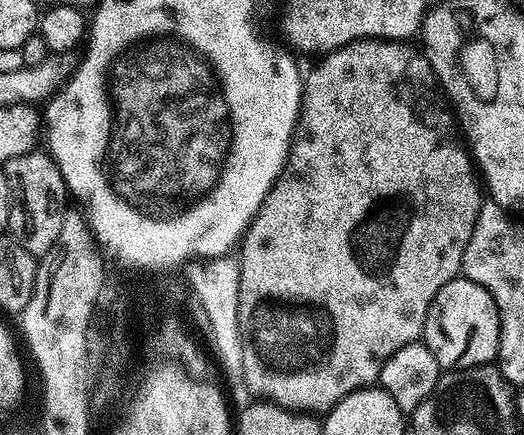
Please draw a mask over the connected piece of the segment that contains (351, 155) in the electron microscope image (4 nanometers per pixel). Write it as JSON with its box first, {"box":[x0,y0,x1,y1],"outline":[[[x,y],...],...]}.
{"box":[237,37,485,414],"outline":[[[372,37],[370,39],[364,39],[361,41],[351,41],[348,45],[343,45],[340,49],[335,49],[331,53],[326,54],[322,58],[323,61],[315,70],[310,74],[306,74],[303,83],[303,98],[299,104],[299,124],[295,127],[294,140],[291,143],[291,151],[287,155],[287,162],[283,164],[283,172],[279,174],[279,178],[273,183],[273,187],[265,195],[265,199],[261,203],[261,207],[257,211],[257,215],[247,226],[246,233],[241,238],[241,248],[237,253],[237,260],[239,263],[239,269],[243,272],[243,285],[242,285],[242,315],[243,315],[243,328],[242,335],[247,337],[247,354],[243,356],[243,384],[246,392],[249,394],[256,393],[256,398],[262,399],[264,402],[280,405],[282,409],[294,409],[296,411],[302,411],[304,413],[311,414],[311,335],[315,335],[315,325],[311,321],[325,321],[325,323],[319,323],[317,327],[317,337],[325,337],[329,335],[331,331],[335,333],[333,337],[337,339],[337,343],[345,345],[347,347],[347,353],[345,353],[345,363],[347,363],[347,377],[345,377],[345,385],[353,387],[353,393],[356,393],[358,389],[365,389],[374,386],[379,379],[379,372],[382,371],[384,363],[396,353],[401,351],[401,347],[406,345],[414,345],[422,338],[423,328],[425,327],[425,319],[427,318],[427,312],[429,307],[433,303],[433,299],[437,295],[437,291],[441,291],[441,287],[445,287],[447,281],[452,281],[454,277],[460,276],[463,267],[463,252],[465,247],[469,243],[469,235],[473,235],[473,227],[475,226],[475,220],[479,214],[479,206],[483,204],[485,197],[481,192],[481,181],[477,176],[477,166],[469,152],[468,146],[465,144],[464,138],[461,136],[460,126],[457,124],[456,114],[453,112],[452,106],[449,104],[441,86],[439,80],[435,78],[435,72],[433,67],[429,63],[426,53],[422,48],[416,47],[415,49],[406,40],[392,40],[384,39],[381,37]]]}

